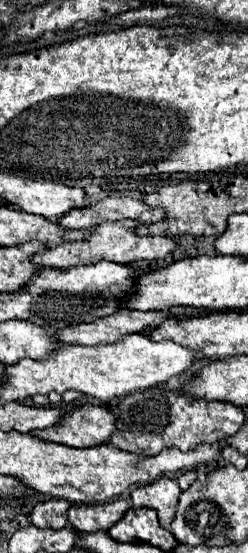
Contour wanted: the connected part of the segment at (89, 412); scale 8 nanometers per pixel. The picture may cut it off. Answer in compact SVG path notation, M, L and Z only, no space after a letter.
M86 404L68 412L60 424L54 424L44 430L34 430L32 434L74 448L88 448L106 444L116 432L116 416L102 406Z

